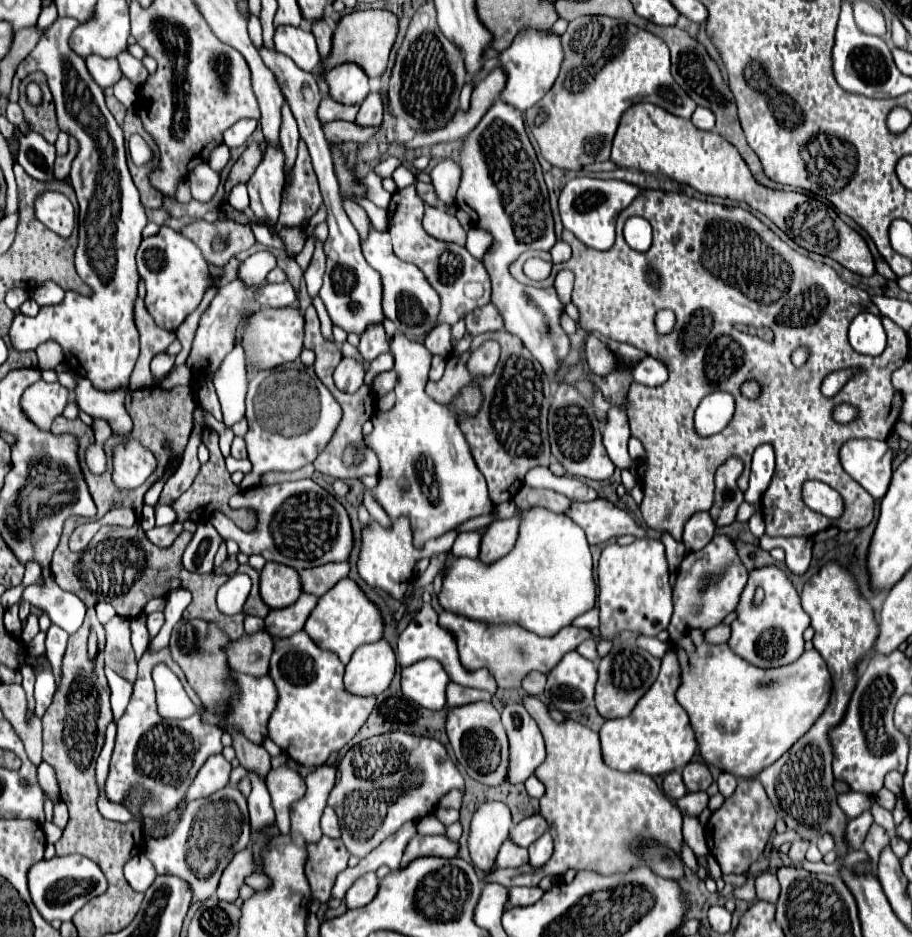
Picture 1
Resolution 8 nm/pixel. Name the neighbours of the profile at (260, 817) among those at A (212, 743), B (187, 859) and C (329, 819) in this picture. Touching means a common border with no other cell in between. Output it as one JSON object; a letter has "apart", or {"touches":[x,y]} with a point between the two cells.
{"A":"apart","B":{"touches":[249,815]},"C":"apart"}

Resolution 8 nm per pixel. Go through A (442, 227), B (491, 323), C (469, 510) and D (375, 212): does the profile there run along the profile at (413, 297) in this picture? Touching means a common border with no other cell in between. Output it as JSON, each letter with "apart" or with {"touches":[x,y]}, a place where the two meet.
{"A":"apart","B":"apart","C":{"touches":[409,336]},"D":{"touches":[379,230]}}

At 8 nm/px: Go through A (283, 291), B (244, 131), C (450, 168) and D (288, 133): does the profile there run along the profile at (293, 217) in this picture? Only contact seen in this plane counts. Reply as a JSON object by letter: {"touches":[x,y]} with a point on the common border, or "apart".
{"A":"apart","B":"apart","C":"apart","D":{"touches":[295,157]}}

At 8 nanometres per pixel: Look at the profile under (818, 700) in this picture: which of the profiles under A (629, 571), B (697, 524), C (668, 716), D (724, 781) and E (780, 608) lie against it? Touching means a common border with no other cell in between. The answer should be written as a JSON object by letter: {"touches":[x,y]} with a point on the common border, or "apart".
{"A":{"touches":[673,608]},"B":{"touches":[704,545]},"C":{"touches":[676,693]},"D":{"touches":[730,773]},"E":{"touches":[759,666]}}

